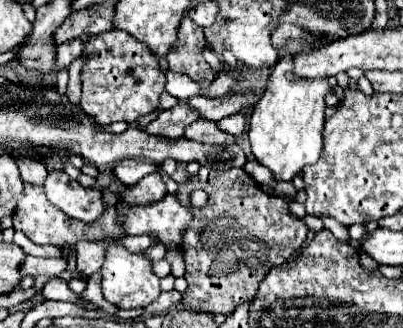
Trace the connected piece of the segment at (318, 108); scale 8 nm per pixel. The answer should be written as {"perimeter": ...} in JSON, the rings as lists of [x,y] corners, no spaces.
{"perimeter":[[[283,53],[279,63],[271,69],[269,87],[263,97],[257,101],[251,117],[249,117],[249,141],[255,159],[271,169],[277,181],[291,181],[305,165],[317,163],[321,157],[323,139],[321,129],[325,123],[325,97],[333,93],[327,79],[317,81],[301,81],[289,79],[293,71],[291,55]]]}

